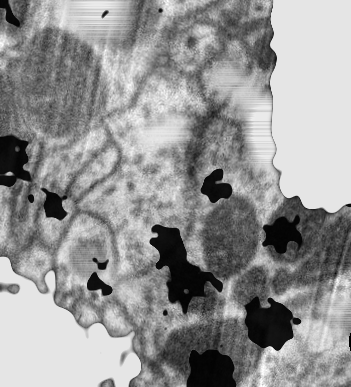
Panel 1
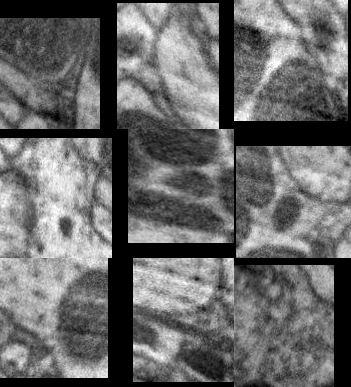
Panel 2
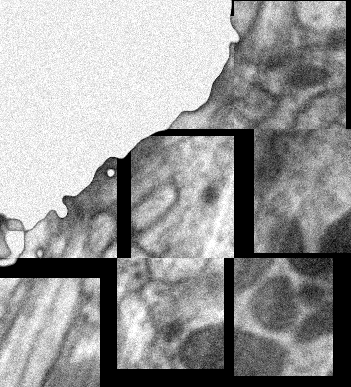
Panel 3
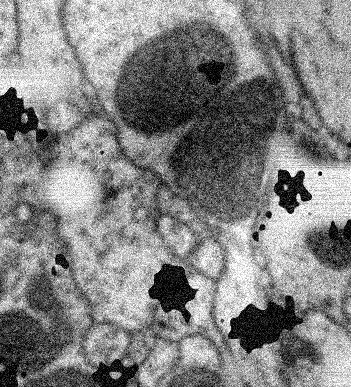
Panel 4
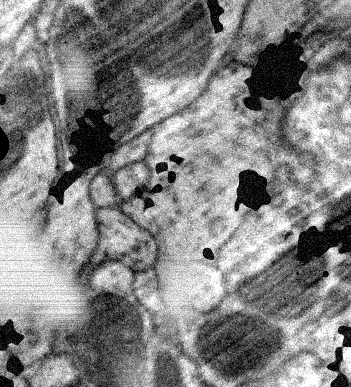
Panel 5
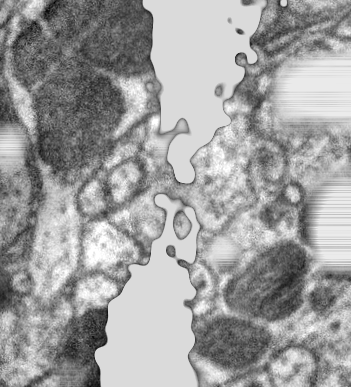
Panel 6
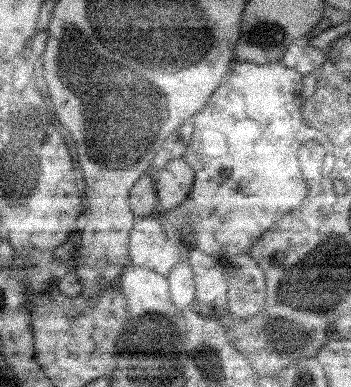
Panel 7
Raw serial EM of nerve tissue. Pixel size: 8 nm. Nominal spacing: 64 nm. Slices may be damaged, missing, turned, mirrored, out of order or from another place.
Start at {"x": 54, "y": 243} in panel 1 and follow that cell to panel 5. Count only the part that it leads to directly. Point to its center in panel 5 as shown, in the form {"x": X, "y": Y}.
{"x": 103, "y": 192}

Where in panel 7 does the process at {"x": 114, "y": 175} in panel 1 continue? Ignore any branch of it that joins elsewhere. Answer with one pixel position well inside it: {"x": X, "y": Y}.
{"x": 244, "y": 154}

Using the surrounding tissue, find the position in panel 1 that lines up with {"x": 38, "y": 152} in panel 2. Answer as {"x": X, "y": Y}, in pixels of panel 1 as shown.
{"x": 190, "y": 101}

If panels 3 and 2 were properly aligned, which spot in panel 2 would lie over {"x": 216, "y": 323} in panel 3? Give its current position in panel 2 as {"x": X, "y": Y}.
{"x": 283, "y": 244}

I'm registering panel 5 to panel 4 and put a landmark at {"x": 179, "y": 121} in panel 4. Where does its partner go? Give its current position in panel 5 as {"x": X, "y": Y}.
{"x": 147, "y": 67}

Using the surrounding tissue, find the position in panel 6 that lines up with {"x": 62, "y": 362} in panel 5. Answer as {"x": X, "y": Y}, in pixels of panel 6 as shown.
{"x": 51, "y": 384}

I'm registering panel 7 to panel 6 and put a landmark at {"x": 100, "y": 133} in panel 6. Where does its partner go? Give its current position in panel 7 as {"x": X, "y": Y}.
{"x": 145, "y": 133}

